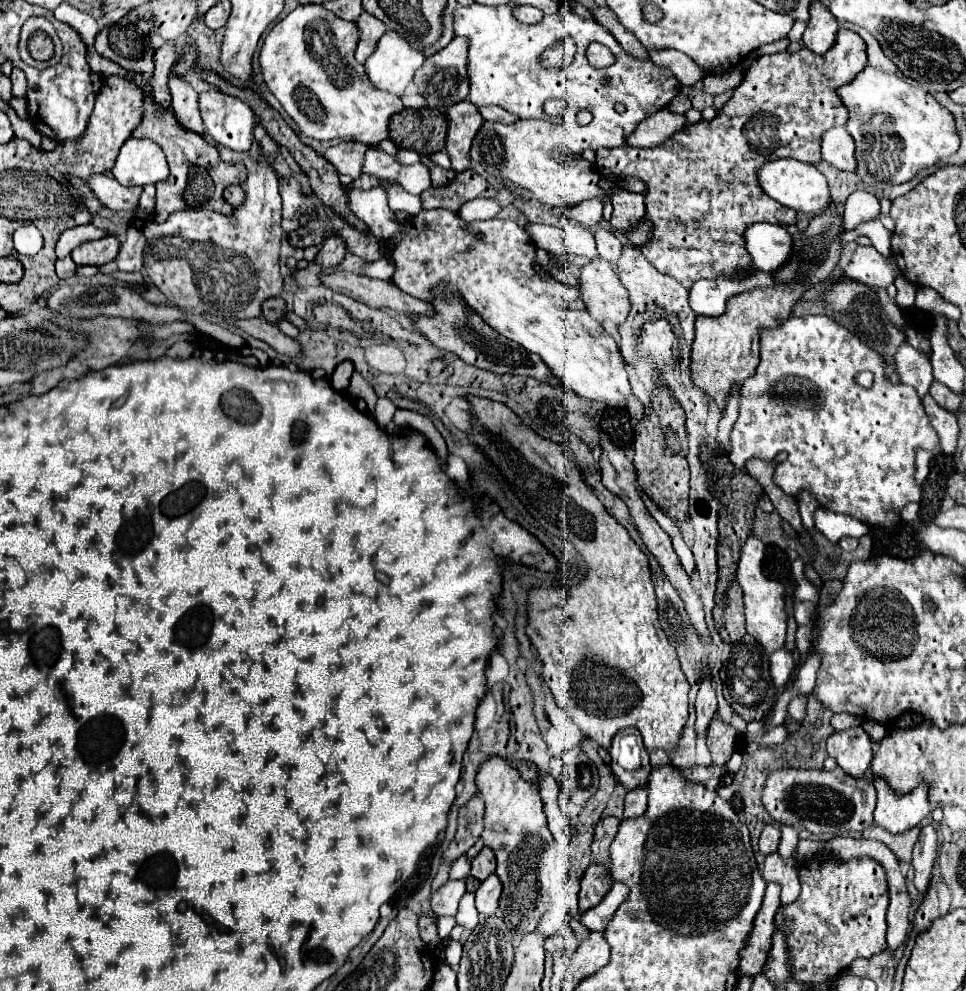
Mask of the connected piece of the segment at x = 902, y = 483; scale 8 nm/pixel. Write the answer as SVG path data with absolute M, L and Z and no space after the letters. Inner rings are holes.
M820 314L820 316L800 316L800 318L788 318L782 326L772 328L772 330L760 330L760 364L758 370L752 378L748 378L744 382L744 386L740 388L740 406L738 406L738 420L734 422L734 428L730 432L730 452L728 458L730 462L738 468L744 470L748 460L764 460L764 462L772 462L774 466L774 482L790 496L800 496L802 490L808 490L816 502L822 508L832 508L840 514L848 514L860 522L864 522L866 526L882 526L886 530L894 530L900 522L900 510L908 504L908 502L920 502L920 484L914 480L916 474L916 448L924 448L924 450L932 450L932 448L940 448L940 440L936 430L932 428L922 400L918 398L916 390L908 384L892 384L890 380L886 380L884 376L884 362L880 360L880 356L876 356L876 352L866 346L854 332L842 328L840 324L836 324L830 316ZM860 370L870 370L874 374L874 384L872 388L862 388L854 382L854 376Z

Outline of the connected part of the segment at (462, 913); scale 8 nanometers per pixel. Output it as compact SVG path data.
M466 894L462 900L460 900L460 906L458 906L458 914L456 914L456 922L462 924L464 928L472 928L478 924L478 910L474 906L474 894Z

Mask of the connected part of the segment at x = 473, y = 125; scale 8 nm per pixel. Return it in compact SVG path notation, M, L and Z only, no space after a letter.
M462 100L448 108L450 128L446 136L446 152L450 156L450 168L458 174L470 168L470 144L480 130L484 118L472 102Z

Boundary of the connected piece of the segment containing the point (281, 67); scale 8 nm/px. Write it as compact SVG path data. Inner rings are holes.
M298 6L284 20L280 20L264 38L260 50L260 70L266 88L278 98L286 114L296 122L304 136L314 140L360 140L378 146L388 138L388 120L404 108L402 100L390 92L378 90L370 84L366 70L356 62L354 50L360 42L360 30L354 22L344 22L328 12L324 6Z

